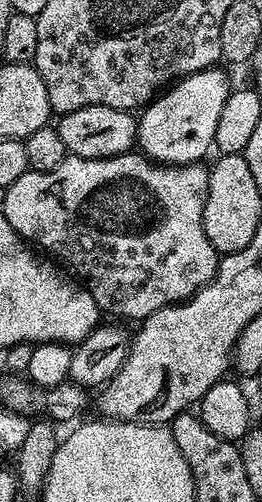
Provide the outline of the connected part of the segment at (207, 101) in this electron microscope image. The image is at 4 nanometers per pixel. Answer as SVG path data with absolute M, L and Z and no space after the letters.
M216 66L187 75L148 104L137 120L136 146L140 154L152 162L175 167L201 163L213 147L215 125L219 121L219 113L223 113L225 102L221 99L221 78L225 74L220 66Z

